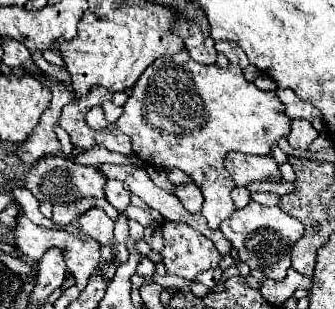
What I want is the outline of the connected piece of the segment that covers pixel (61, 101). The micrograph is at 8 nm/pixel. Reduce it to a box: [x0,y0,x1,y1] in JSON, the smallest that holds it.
[17,80,73,162]

